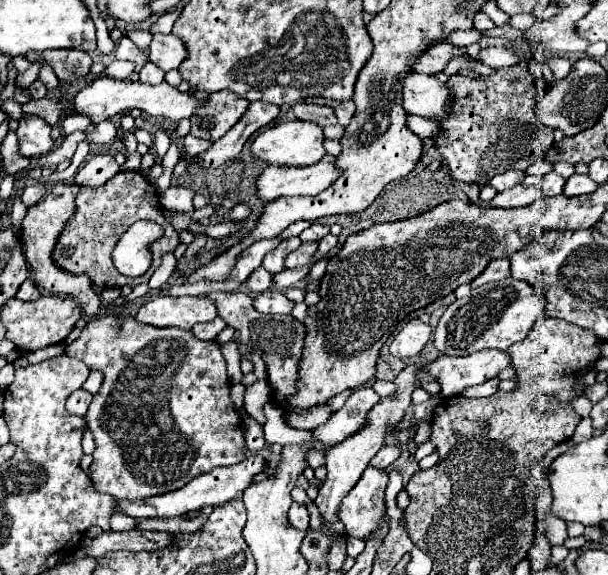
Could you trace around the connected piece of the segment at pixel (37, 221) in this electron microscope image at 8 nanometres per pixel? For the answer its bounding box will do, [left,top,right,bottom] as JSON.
[21,183,99,317]

